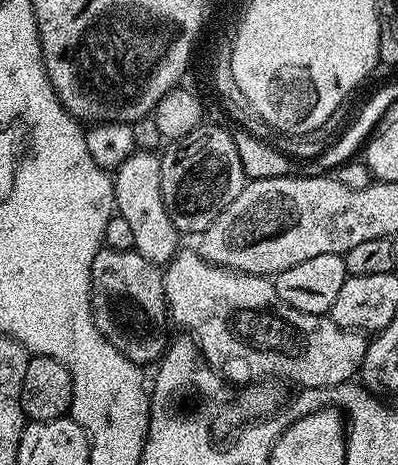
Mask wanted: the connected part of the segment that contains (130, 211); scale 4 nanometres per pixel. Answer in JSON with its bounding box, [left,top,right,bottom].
[113,151,179,265]

